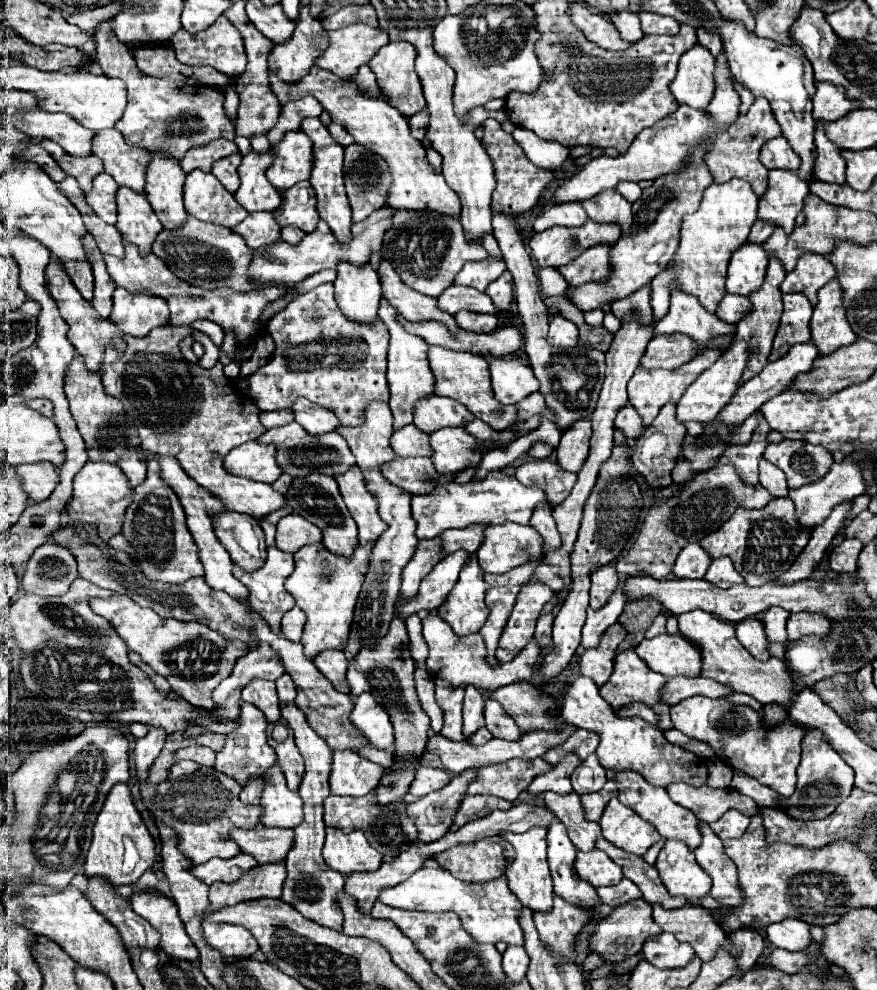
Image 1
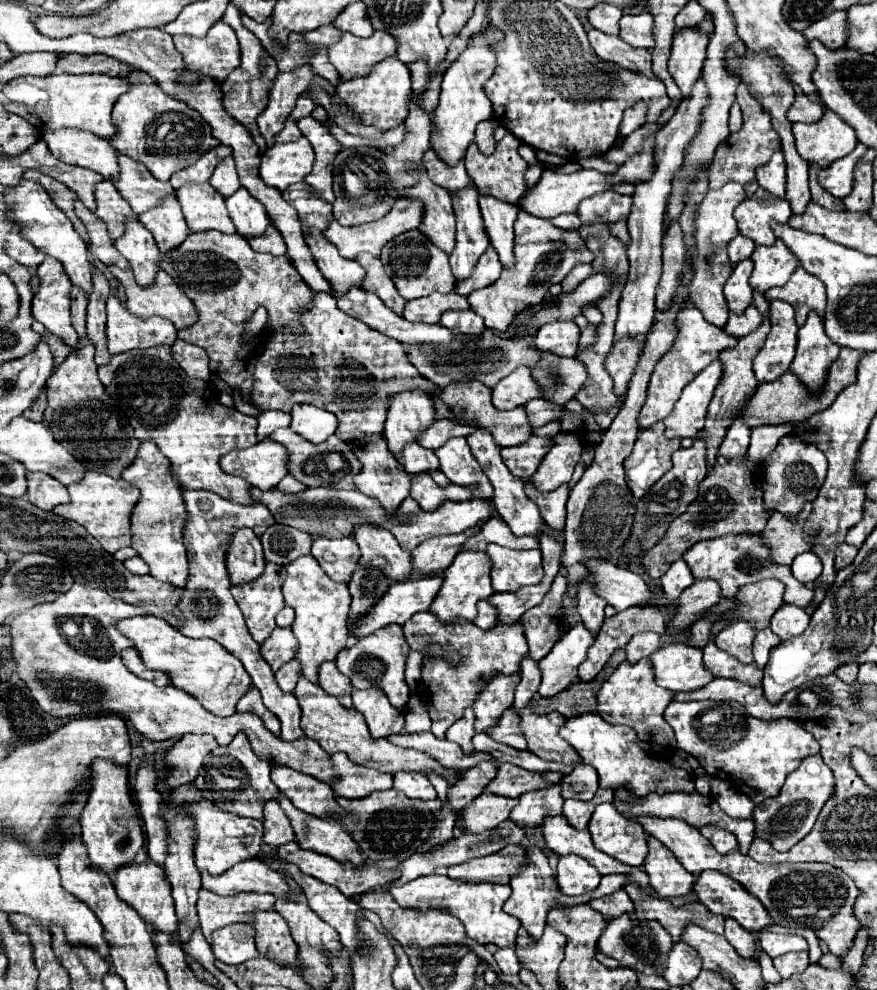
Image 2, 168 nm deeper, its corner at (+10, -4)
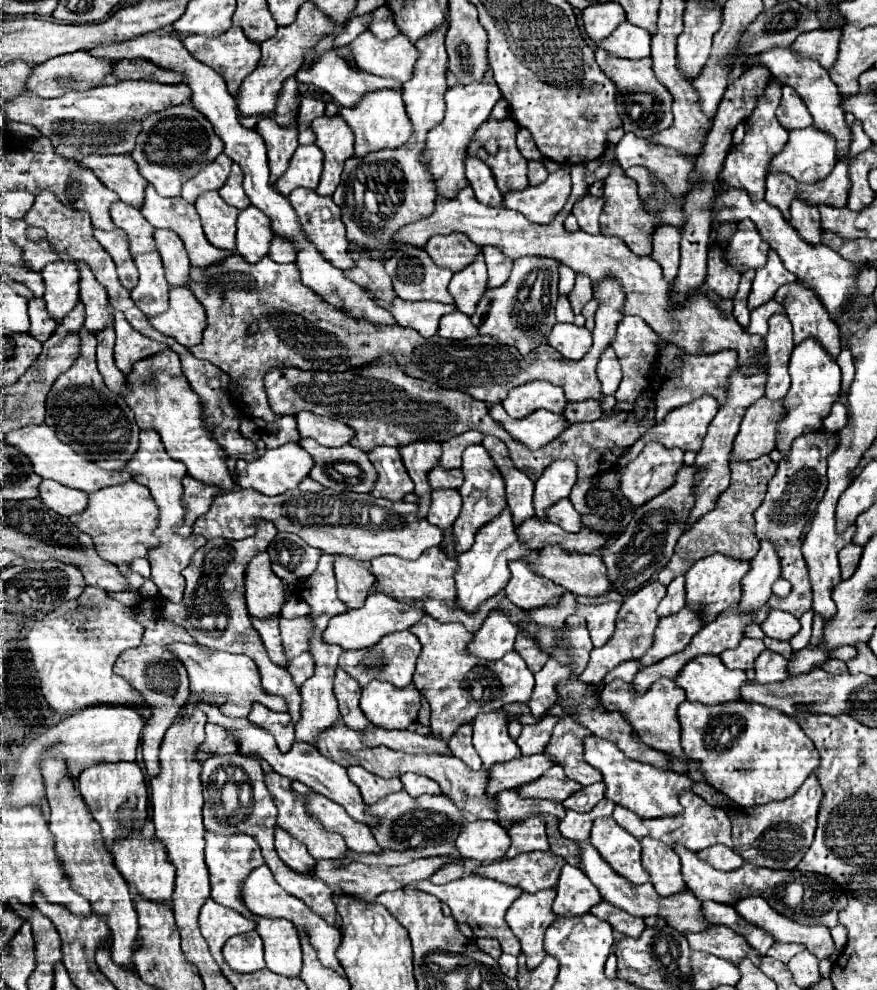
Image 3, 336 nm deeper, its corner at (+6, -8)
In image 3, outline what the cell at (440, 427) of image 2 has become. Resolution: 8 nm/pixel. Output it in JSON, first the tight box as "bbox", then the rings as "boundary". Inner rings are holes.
{"bbox":[441,430,483,468],"boundary":[[[477,430],[463,432],[461,436],[455,436],[447,442],[443,442],[443,456],[441,456],[441,466],[443,468],[461,468],[461,454],[469,444],[481,444],[483,434]]]}

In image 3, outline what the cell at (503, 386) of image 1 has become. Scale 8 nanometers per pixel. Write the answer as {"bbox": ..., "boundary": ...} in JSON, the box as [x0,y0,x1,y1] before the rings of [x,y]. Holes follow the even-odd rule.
{"bbox":[501,382,567,418],"boundary":[[[529,382],[519,388],[513,388],[507,396],[507,400],[501,402],[503,408],[511,418],[525,418],[535,410],[549,410],[561,414],[567,400],[561,386],[549,384],[549,382]]]}

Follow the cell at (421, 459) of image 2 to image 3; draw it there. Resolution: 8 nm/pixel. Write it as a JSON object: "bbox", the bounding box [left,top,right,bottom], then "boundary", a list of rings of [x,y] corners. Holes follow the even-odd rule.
{"bbox":[429,466,465,488],"boundary":[[[437,466],[429,472],[431,488],[459,488],[463,484],[463,480],[465,480],[465,476],[461,470],[445,470],[445,468]]]}

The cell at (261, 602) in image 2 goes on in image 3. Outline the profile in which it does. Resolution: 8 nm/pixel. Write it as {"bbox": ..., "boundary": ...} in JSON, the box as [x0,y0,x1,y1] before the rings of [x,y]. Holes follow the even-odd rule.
{"bbox":[251,618,289,668],"boundary":[[[251,618],[255,630],[259,632],[259,636],[263,638],[263,644],[269,652],[269,658],[273,664],[287,668],[289,666],[289,658],[283,652],[283,644],[281,644],[281,636],[279,636],[279,618],[269,618],[269,620],[259,620],[259,618]]]}

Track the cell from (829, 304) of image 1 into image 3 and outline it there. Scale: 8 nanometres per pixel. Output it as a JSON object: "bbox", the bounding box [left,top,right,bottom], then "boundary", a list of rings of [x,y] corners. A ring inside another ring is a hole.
{"bbox":[777,338,841,454],"boundary":[[[813,338],[795,346],[789,362],[789,374],[793,382],[787,396],[783,398],[787,414],[777,424],[777,450],[781,454],[789,452],[791,442],[797,436],[817,432],[823,426],[823,418],[829,416],[831,406],[839,400],[839,390],[841,390],[841,368],[837,366],[835,360],[831,360],[827,352],[821,350],[821,344],[817,344],[817,340]]]}

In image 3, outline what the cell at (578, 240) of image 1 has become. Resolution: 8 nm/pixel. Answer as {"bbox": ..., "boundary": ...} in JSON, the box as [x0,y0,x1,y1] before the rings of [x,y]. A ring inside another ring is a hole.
{"bbox":[471,256,559,356],"boundary":[[[523,256],[517,258],[511,270],[509,280],[499,288],[489,288],[481,298],[477,312],[471,316],[471,322],[477,326],[479,334],[493,336],[493,340],[515,346],[523,356],[547,344],[547,336],[553,328],[555,320],[555,304],[557,304],[557,272],[559,262],[553,258],[539,256]]]}

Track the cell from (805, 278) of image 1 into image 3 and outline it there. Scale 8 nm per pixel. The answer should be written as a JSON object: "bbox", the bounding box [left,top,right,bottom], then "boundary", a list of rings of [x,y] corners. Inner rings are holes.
{"bbox":[775,282,841,360],"boundary":[[[799,282],[785,284],[777,290],[775,300],[785,308],[785,314],[793,324],[795,344],[813,338],[827,350],[827,354],[833,360],[839,356],[841,352],[839,326],[829,318],[813,290],[801,286]]]}

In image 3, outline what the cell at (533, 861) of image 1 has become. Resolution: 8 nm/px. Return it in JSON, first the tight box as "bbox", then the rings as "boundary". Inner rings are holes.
{"bbox":[507,890,557,970],"boundary":[[[541,890],[537,894],[523,892],[507,910],[507,924],[521,942],[521,952],[527,958],[527,968],[533,970],[545,958],[543,934],[557,918],[551,910],[555,890]]]}

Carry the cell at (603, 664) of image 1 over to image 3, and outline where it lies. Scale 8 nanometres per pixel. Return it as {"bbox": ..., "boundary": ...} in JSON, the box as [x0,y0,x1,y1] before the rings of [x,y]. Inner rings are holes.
{"bbox":[579,582,665,686],"boundary":[[[649,582],[639,592],[631,594],[619,610],[615,634],[609,638],[609,642],[605,646],[591,650],[591,660],[589,660],[587,668],[583,670],[583,674],[579,676],[579,680],[599,686],[601,680],[605,678],[605,674],[609,670],[613,670],[615,666],[619,666],[621,662],[639,660],[647,652],[647,648],[653,644],[653,632],[655,632],[657,622],[659,622],[659,616],[657,616],[655,608],[657,608],[657,604],[661,602],[663,596],[665,596],[665,586],[659,584],[659,582]]]}

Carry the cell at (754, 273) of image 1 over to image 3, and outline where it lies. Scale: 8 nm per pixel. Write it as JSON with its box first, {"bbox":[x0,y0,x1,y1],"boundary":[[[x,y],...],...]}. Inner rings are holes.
{"bbox":[733,270,755,328],"boundary":[[[747,270],[741,274],[741,284],[739,284],[739,290],[733,298],[733,316],[735,320],[747,328],[749,326],[749,310],[747,310],[747,296],[749,296],[749,290],[751,290],[751,282],[753,282],[753,276],[755,276],[755,270]]]}

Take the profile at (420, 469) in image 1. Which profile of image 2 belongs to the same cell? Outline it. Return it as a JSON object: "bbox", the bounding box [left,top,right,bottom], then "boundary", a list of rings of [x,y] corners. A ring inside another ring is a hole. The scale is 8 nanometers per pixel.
{"bbox":[409,472,477,510],"boundary":[[[427,472],[409,474],[409,480],[411,480],[409,496],[413,500],[417,500],[417,504],[423,510],[435,510],[435,508],[439,508],[439,504],[443,504],[443,500],[473,498],[473,492],[477,490],[477,486],[457,486],[457,484],[449,484],[447,488],[439,488]]]}

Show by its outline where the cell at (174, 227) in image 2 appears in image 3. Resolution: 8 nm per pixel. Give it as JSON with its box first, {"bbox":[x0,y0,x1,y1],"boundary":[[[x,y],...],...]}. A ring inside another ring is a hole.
{"bbox":[155,230,189,288],"boundary":[[[155,230],[155,242],[157,242],[157,250],[163,258],[163,266],[165,266],[165,276],[171,288],[179,288],[179,286],[187,286],[189,282],[189,256],[185,252],[183,242],[177,238],[177,234],[169,232],[169,230]]]}

